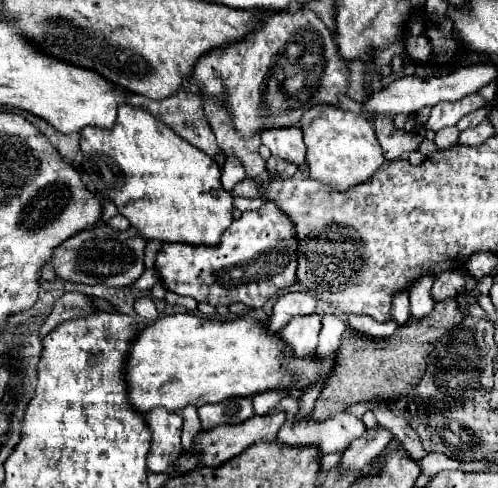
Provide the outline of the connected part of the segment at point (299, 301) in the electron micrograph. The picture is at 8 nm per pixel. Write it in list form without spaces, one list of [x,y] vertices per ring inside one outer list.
[[[302,292],[284,294],[274,306],[274,314],[272,314],[268,326],[272,332],[280,332],[292,316],[312,314],[316,310],[316,306],[318,306],[318,300],[312,294],[302,294]]]

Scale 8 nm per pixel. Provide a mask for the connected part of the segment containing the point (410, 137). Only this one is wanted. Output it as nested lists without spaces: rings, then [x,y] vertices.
[[[374,116],[372,126],[374,126],[374,132],[378,136],[378,142],[382,146],[386,160],[396,160],[396,158],[406,156],[412,150],[418,150],[420,142],[424,140],[424,136],[420,136],[416,132],[408,134],[408,132],[396,128],[394,118],[390,118],[390,116]]]

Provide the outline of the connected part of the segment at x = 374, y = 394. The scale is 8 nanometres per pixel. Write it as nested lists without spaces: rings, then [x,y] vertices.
[[[450,298],[444,302],[436,302],[430,316],[426,316],[424,320],[410,318],[406,324],[400,326],[410,330],[398,330],[388,338],[366,340],[362,332],[348,326],[342,334],[336,368],[312,410],[314,416],[318,420],[324,420],[336,412],[344,412],[348,406],[362,400],[396,400],[400,396],[406,396],[422,380],[428,354],[434,348],[438,336],[458,326],[464,318],[466,316],[458,308],[458,300]]]

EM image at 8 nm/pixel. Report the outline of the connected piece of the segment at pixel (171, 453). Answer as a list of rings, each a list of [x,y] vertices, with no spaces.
[[[152,408],[150,412],[146,412],[146,420],[152,432],[152,448],[146,460],[148,468],[152,472],[166,472],[182,454],[182,418],[178,412],[166,412],[166,408]]]

